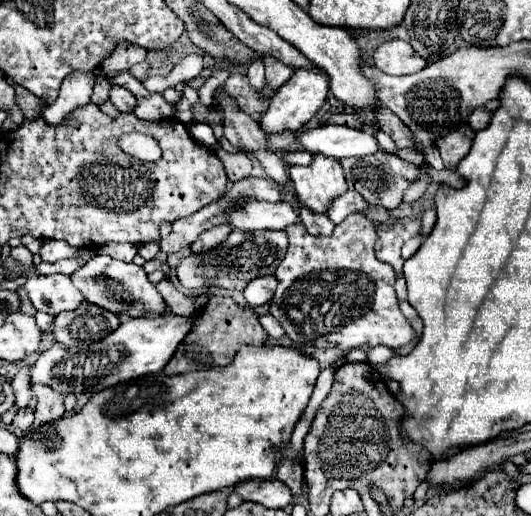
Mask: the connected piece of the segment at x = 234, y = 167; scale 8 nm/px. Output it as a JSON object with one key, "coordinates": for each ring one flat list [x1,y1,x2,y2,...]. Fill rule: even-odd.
{"coordinates":[[217,148,215,156,223,162,229,182,237,182,237,180,243,180,243,178,251,176,251,160,249,160,247,154,243,154,243,152,225,152,223,148]]}

